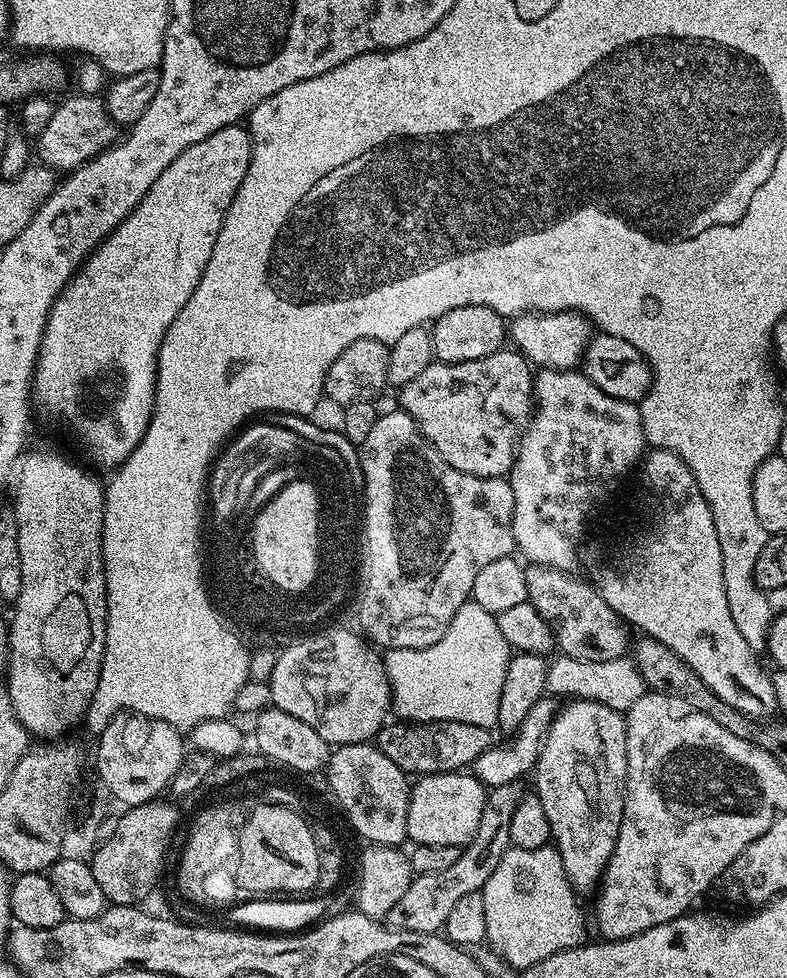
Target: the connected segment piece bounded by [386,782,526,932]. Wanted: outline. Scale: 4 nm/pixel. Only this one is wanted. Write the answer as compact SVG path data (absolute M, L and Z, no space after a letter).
M520 782L487 789L482 818L478 818L478 830L469 844L460 848L460 857L450 870L442 870L442 874L426 874L413 879L410 890L398 898L398 902L388 911L386 920L394 928L418 930L419 932L440 932L446 918L450 918L450 909L454 902L465 894L479 892L484 883L494 874L494 866L509 848L510 822L514 818L514 810L518 810L518 802L526 795L525 785Z

